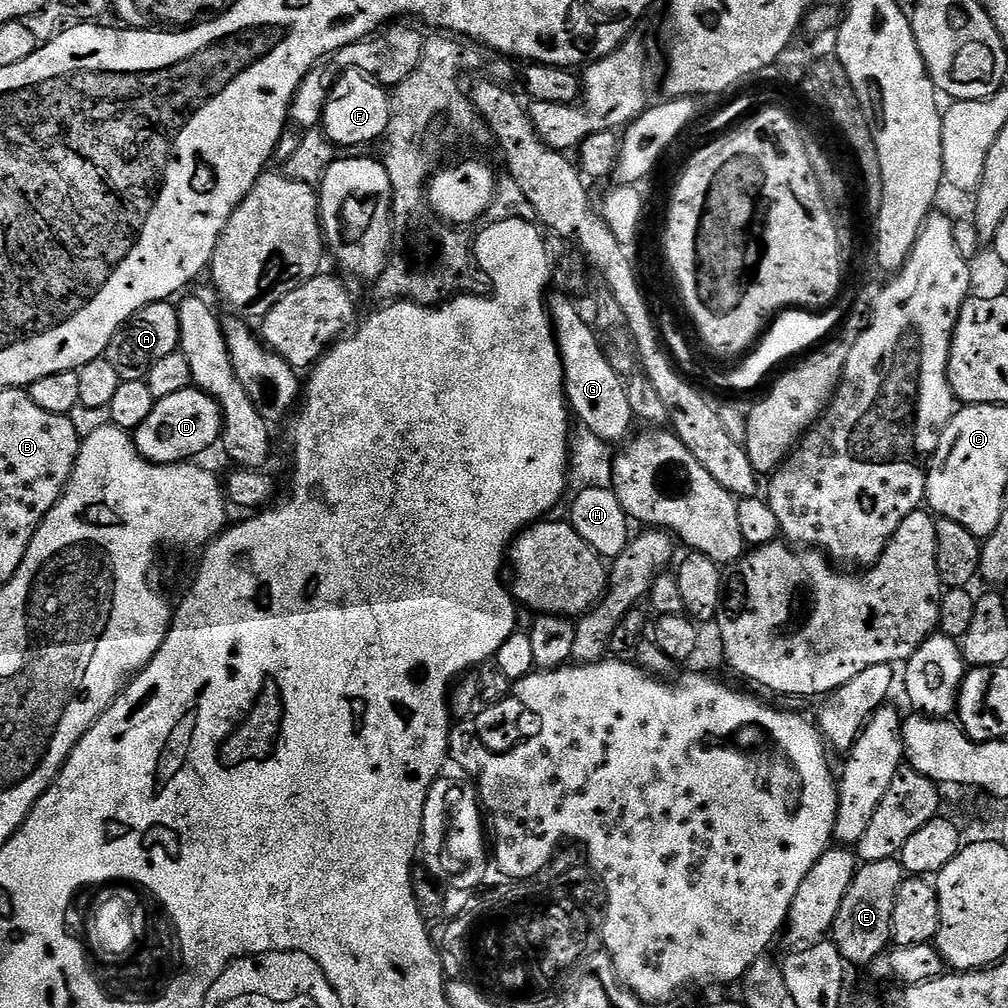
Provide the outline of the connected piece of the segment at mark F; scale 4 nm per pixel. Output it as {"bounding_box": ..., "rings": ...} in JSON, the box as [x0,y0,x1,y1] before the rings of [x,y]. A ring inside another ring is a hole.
{"bounding_box":[322,69,392,147],"rings":[[[345,69],[335,86],[329,91],[329,100],[324,105],[322,129],[327,138],[337,147],[360,146],[381,139],[392,120],[391,95],[387,89],[365,76],[359,69]]]}

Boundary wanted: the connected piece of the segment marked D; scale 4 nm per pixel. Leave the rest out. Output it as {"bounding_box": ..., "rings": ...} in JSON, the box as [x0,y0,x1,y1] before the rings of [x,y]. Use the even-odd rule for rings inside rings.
{"bounding_box":[134,387,224,464],"rings":[[[198,387],[178,390],[170,398],[157,400],[154,410],[146,417],[142,426],[134,429],[136,448],[144,458],[155,464],[183,464],[195,461],[196,456],[219,445],[224,431],[224,415],[220,404],[210,394]]]}

